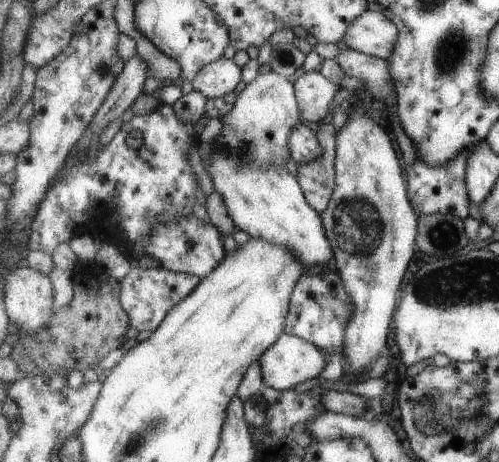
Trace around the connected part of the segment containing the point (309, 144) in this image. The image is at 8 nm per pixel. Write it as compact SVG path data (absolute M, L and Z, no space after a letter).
M304 122L294 129L290 137L291 157L299 165L306 165L310 161L316 161L324 155L324 147L318 139L317 132L312 131Z

